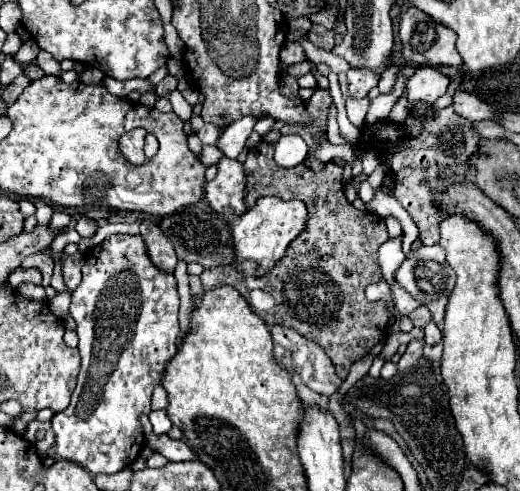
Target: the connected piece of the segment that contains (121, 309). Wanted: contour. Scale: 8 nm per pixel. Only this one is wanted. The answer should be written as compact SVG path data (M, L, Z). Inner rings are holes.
M116 233L110 235L106 241L102 241L100 245L96 245L90 253L92 259L86 259L84 267L82 267L82 283L72 291L72 303L70 303L70 315L76 321L76 333L78 333L78 351L82 357L82 369L78 375L78 385L72 393L72 401L70 405L62 411L56 413L52 419L52 429L56 433L56 455L62 459L70 459L78 465L82 465L84 469L88 469L90 473L116 473L122 471L126 467L130 467L140 451L144 449L144 433L142 433L142 425L140 425L140 415L142 413L150 413L150 397L154 387L160 381L160 373L166 365L166 361L176 353L176 337L180 333L178 327L178 307L180 307L180 297L178 297L178 289L176 289L176 277L174 275L162 275L162 271L158 271L154 267L154 263L150 263L150 259L146 259L146 245L142 245L142 239L138 235L124 235L124 233Z

